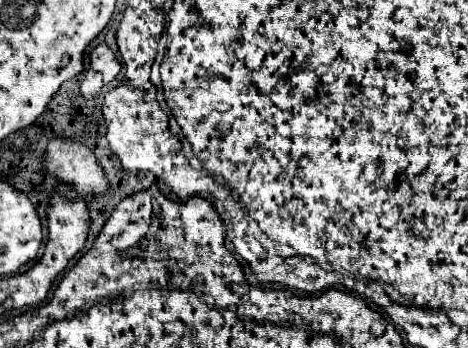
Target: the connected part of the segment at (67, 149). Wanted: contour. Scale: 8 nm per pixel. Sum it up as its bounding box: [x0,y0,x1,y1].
[46,138,110,198]

